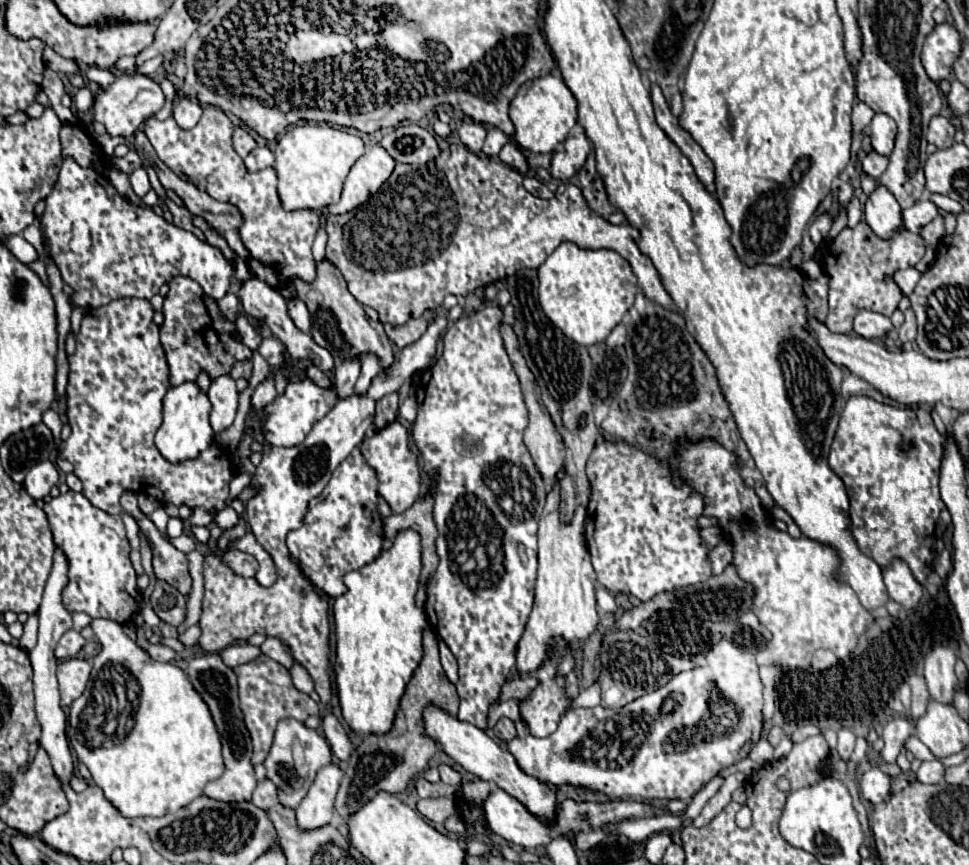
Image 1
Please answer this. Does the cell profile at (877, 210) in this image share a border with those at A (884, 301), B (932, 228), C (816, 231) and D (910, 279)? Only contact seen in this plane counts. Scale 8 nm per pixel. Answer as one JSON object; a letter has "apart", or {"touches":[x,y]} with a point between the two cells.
{"A":{"touches":[877,233]},"B":"apart","C":"apart","D":"apart"}

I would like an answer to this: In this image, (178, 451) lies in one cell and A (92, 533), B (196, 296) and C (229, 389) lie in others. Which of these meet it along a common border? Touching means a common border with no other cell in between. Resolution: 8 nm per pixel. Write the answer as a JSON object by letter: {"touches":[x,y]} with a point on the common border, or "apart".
{"A":"apart","B":{"touches":[182,382]},"C":{"touches":[209,414]}}

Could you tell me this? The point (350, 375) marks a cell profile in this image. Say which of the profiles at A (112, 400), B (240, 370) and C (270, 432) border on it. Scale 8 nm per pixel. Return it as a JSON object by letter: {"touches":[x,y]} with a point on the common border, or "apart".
{"A":"apart","B":"apart","C":{"touches":[336,392]}}

